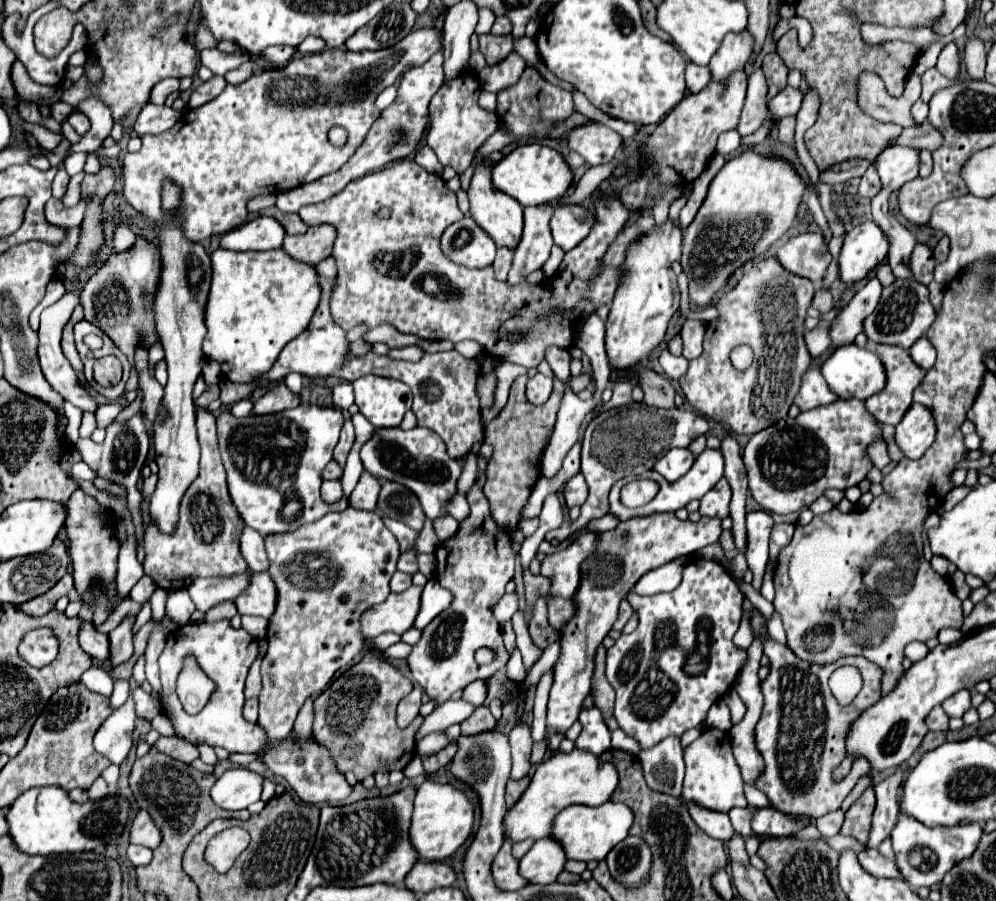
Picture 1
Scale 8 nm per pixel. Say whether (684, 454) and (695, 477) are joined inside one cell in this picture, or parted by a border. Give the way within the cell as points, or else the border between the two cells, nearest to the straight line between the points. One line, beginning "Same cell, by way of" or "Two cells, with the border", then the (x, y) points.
Two cells, with the border (654, 470), (660, 473), (667, 481), (673, 482), (683, 477), (691, 469), (696, 458)

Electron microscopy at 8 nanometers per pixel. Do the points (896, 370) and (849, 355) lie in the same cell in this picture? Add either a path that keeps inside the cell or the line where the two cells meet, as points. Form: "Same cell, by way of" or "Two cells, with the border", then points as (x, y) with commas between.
Two cells, with the border (864, 402), (869, 397), (880, 393), (885, 388), (885, 385), (887, 385), (885, 366), (873, 347)

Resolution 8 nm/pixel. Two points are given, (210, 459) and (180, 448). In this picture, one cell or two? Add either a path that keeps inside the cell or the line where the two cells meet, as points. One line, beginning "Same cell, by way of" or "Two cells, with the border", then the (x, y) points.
Two cells, with the border (174, 531), (178, 523), (178, 508), (182, 494), (185, 494), (189, 485), (199, 474), (200, 445), (196, 430), (196, 406)

